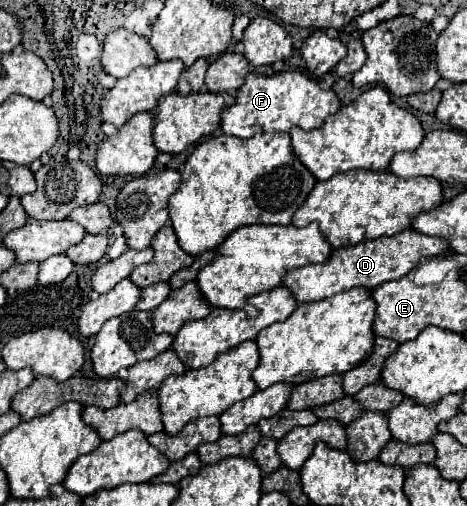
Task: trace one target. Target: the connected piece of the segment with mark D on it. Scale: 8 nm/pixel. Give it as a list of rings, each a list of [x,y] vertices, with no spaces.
[[[403,230],[395,236],[381,236],[375,240],[363,240],[359,244],[343,246],[331,252],[327,264],[307,264],[303,268],[293,268],[283,276],[283,286],[293,294],[293,298],[301,302],[319,302],[327,296],[333,296],[343,290],[351,290],[355,286],[375,288],[389,280],[399,280],[407,276],[417,264],[425,258],[435,258],[447,252],[447,242],[441,238],[431,238],[419,234],[415,230]]]

